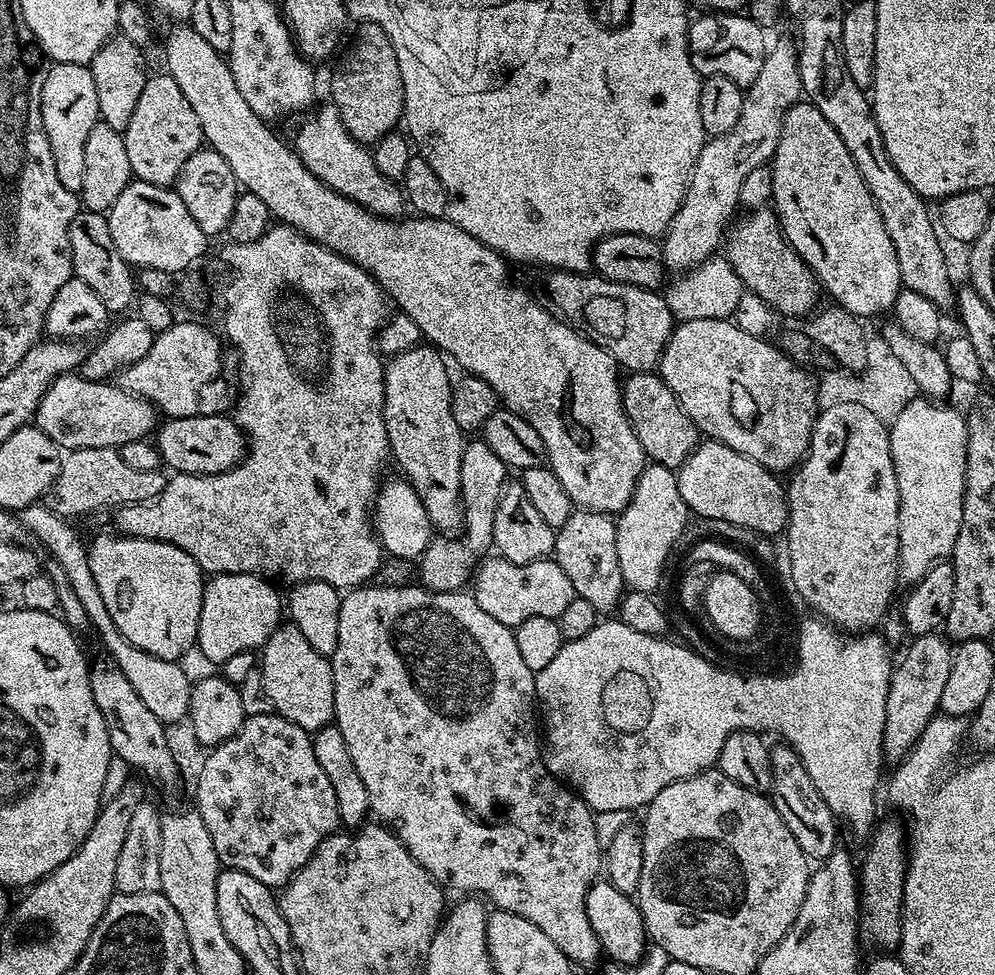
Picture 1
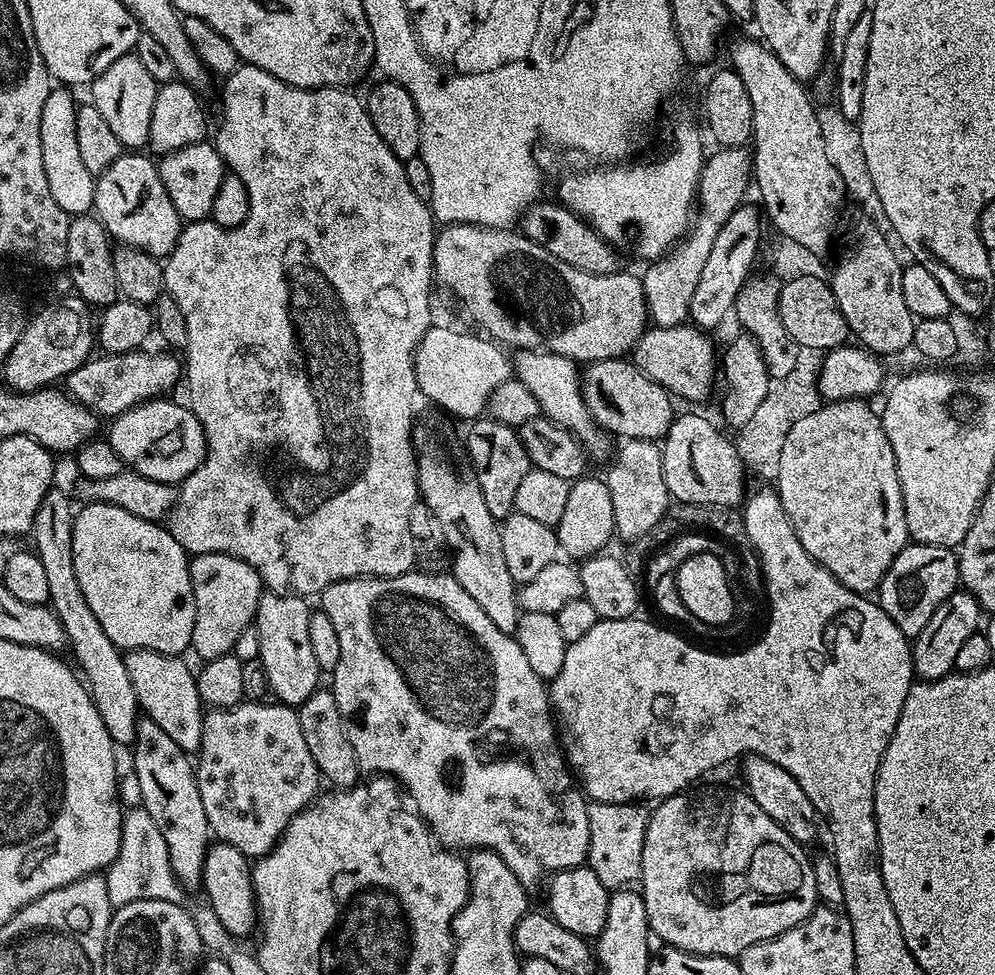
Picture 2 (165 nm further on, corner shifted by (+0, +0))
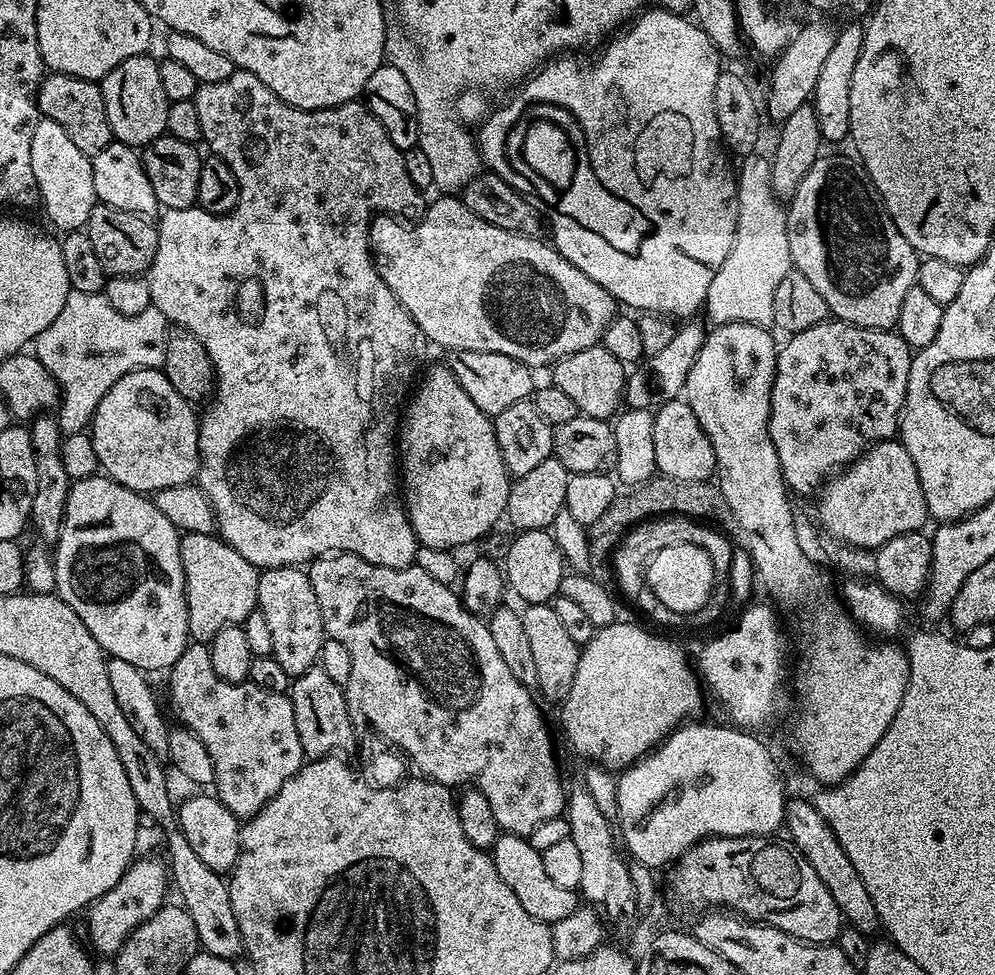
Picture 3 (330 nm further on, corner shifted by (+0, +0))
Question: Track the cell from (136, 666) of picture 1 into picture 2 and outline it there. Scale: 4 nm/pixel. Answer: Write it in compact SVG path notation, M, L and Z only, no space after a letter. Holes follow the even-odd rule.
M133 648L123 653L126 674L134 682L134 694L138 694L140 711L145 717L158 722L158 727L166 733L182 750L189 754L200 751L205 705L200 703L196 672L188 669L188 664L180 656L167 656L154 650Z

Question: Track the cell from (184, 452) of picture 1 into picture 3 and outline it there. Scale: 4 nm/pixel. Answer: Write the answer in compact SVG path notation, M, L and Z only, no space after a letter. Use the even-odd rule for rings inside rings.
M159 367L126 373L110 386L91 419L90 435L100 468L111 480L141 494L195 481L200 471L200 429L192 408Z

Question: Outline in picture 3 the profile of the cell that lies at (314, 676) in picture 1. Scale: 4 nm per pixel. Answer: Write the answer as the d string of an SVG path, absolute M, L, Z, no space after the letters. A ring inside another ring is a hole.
M303 567L263 569L258 578L256 607L265 616L270 629L272 656L288 677L301 676L306 670L317 667L326 633L322 610L318 610L318 597Z

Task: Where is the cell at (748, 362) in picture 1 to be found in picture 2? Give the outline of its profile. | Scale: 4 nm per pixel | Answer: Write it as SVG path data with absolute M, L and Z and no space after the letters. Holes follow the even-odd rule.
M685 322L673 328L649 327L640 341L632 347L630 359L646 378L658 382L658 386L665 388L673 397L681 396L684 400L704 400L712 392L712 383L718 380L718 348L712 345L707 331L701 330L691 323Z

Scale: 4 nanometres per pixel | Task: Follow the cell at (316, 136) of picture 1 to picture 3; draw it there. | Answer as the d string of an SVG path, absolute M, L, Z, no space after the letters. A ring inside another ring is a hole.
M237 70L223 82L200 85L195 102L198 118L202 118L203 143L208 143L212 150L222 150L226 166L230 166L234 170L234 178L238 178L238 206L233 212L221 216L210 214L198 206L163 209L156 224L158 250L146 279L152 295L152 307L160 310L175 327L190 330L190 334L206 346L206 354L210 354L214 395L207 401L208 409L204 416L202 412L198 420L198 483L216 515L216 532L221 540L238 550L238 554L242 554L242 558L258 570L304 566L337 552L349 552L366 562L387 568L409 567L415 561L418 541L398 491L398 421L402 416L402 405L413 387L412 375L416 372L416 364L423 362L424 351L430 348L430 344L418 322L414 322L402 302L394 298L390 286L382 282L372 262L372 250L368 247L368 228L372 225L373 216L400 214L396 212L416 204L418 189L406 174L404 153L390 142L390 138L386 138L386 130L382 130L378 118L370 114L367 104L353 102L322 110L302 110L282 102L278 94L271 92L249 72Z

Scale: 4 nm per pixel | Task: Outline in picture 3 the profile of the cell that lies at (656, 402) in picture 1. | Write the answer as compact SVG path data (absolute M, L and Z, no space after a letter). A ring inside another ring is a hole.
M600 344L590 346L586 350L578 350L578 354L570 354L566 358L551 365L551 383L562 390L577 406L580 414L590 418L611 421L621 411L626 383L626 368L610 350Z

